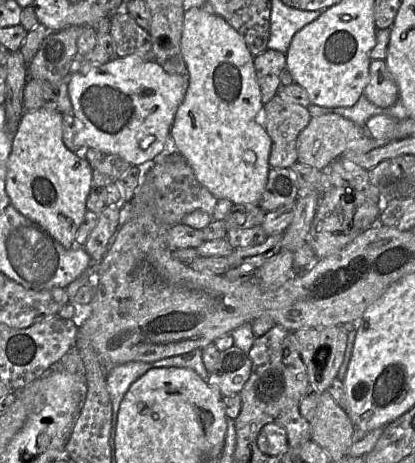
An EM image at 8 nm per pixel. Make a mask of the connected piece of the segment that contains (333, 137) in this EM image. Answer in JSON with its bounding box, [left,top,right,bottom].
[297,113,368,170]

